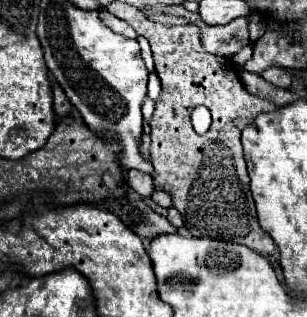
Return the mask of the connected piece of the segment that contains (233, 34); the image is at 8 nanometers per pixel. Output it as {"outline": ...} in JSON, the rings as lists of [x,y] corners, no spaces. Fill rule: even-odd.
{"outline":[[[240,16],[240,18],[232,20],[230,24],[224,24],[224,26],[208,26],[208,24],[200,22],[200,28],[202,28],[202,46],[208,52],[216,54],[216,56],[230,58],[240,48],[250,44],[246,40],[248,24],[250,24],[248,16]]]}

